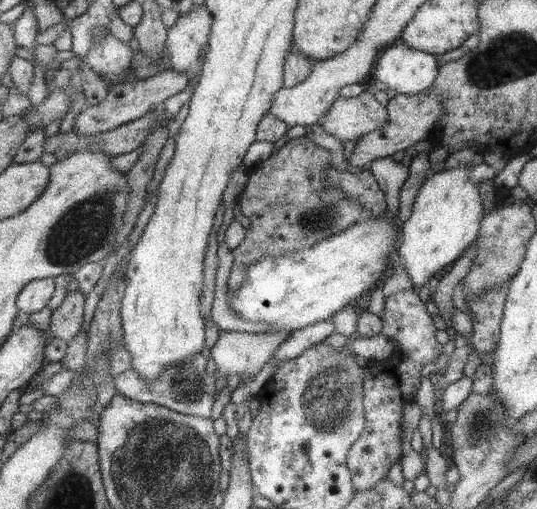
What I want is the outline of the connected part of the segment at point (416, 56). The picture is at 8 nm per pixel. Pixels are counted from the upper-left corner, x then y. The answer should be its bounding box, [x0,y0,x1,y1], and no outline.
[371,40,438,95]

